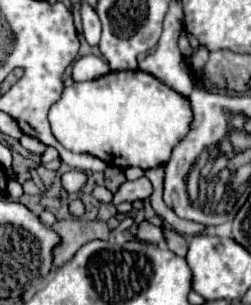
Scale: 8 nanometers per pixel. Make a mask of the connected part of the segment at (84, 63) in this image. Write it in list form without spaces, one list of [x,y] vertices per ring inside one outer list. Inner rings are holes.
[[[85,55],[79,61],[73,63],[73,79],[75,81],[89,81],[89,79],[97,79],[103,77],[105,73],[109,73],[109,65],[95,55]]]

